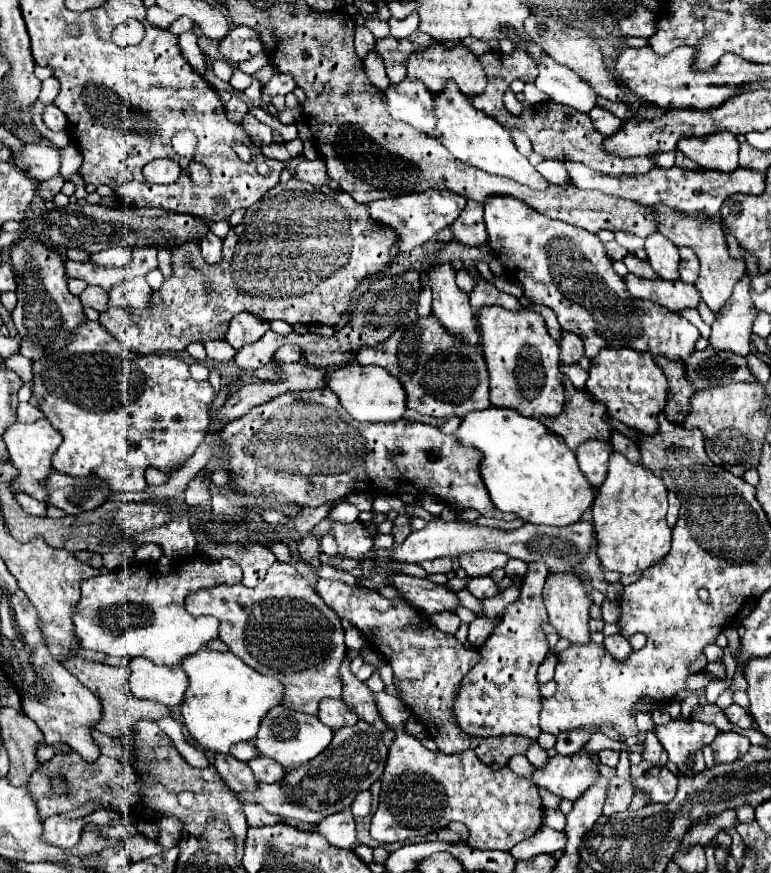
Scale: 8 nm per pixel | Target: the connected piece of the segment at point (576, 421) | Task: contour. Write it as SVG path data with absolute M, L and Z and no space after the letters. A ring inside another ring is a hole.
M563 377L563 393L567 397L563 411L557 417L543 419L547 429L561 435L573 451L591 437L607 439L611 427L605 423L605 405L593 400L585 390L578 390L578 394L573 395L575 389L569 377Z

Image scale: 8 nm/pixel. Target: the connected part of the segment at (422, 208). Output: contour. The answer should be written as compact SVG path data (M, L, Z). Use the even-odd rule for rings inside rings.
M427 189L423 193L413 193L413 195L403 195L403 197L393 197L393 199L381 199L381 201L371 201L367 203L369 209L369 217L383 225L389 227L397 233L397 241L395 247L397 251L411 251L413 247L423 245L427 239L431 239L437 231L441 231L443 227L451 225L455 221L455 217L461 213L459 201L463 201L461 195L457 193L440 193L451 191L437 191Z

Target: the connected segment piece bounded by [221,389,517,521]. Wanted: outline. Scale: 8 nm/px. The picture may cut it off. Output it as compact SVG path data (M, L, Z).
M311 389L311 391L287 391L275 399L271 399L269 403L257 405L255 409L251 409L247 415L227 423L223 427L221 433L223 441L225 441L225 449L229 451L229 461L227 461L227 469L231 471L231 477L235 481L235 487L239 491L245 493L263 493L263 495L273 495L275 499L285 499L285 501L293 501L305 507L319 507L319 505L327 505L327 503L335 503L339 499L343 499L349 493L389 493L389 495L415 495L415 491L419 495L435 495L439 497L447 507L451 507L453 511L461 513L465 509L475 509L481 511L481 515L485 517L495 517L495 519L505 519L505 521L513 521L517 517L511 517L509 513L499 513L499 509L495 509L495 505L491 505L491 499L487 497L487 489L483 489L483 481L479 477L479 453L475 453L475 449L459 445L459 441L455 441L455 435L445 435L439 427L435 425L427 425L427 423L419 423L419 421L393 421L393 423L359 423L355 421L339 403L339 399L335 397L335 393L331 393L329 389Z

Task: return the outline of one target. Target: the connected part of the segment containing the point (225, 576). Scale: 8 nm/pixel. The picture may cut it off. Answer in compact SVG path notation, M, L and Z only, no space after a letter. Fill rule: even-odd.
M177 559L167 567L157 563L139 565L133 571L111 571L107 575L89 577L81 583L81 599L75 605L73 627L75 637L83 649L101 651L113 657L147 657L157 665L179 665L183 657L193 655L199 647L207 645L209 639L217 637L219 621L215 617L191 617L183 609L183 601L189 593L199 591L203 587L213 587L219 583L235 585L241 583L241 567L231 559L209 561L209 559Z

